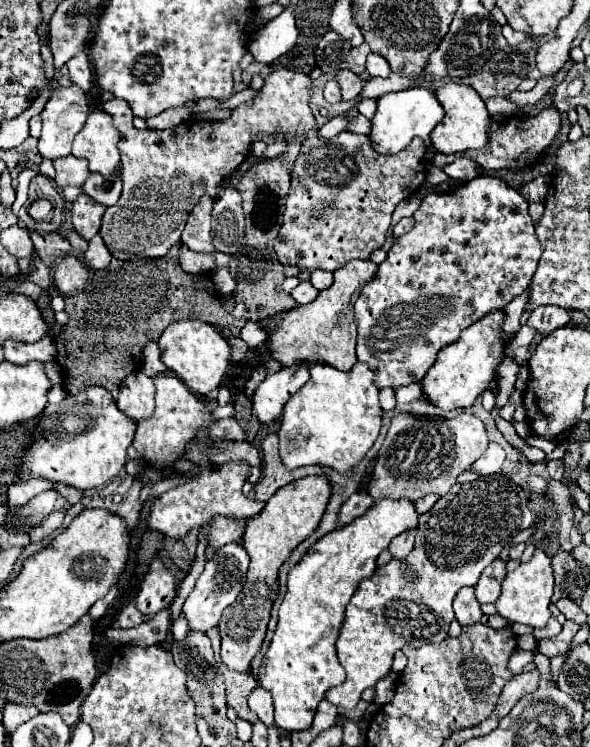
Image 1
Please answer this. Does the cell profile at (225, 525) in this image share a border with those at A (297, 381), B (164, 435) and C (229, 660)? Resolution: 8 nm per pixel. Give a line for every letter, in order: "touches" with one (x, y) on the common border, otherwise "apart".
A: apart
B: touches (229, 518)
C: touches (243, 531)

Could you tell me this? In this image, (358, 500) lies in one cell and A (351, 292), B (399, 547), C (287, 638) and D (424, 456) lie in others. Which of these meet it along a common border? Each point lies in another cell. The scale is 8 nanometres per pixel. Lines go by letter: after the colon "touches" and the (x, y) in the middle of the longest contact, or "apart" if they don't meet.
A: apart
B: apart
C: touches (359, 516)
D: touches (369, 494)

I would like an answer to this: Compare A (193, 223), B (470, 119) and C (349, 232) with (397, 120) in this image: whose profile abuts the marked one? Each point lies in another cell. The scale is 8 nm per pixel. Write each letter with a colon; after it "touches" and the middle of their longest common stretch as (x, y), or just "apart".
A: apart
B: touches (441, 119)
C: touches (394, 152)

